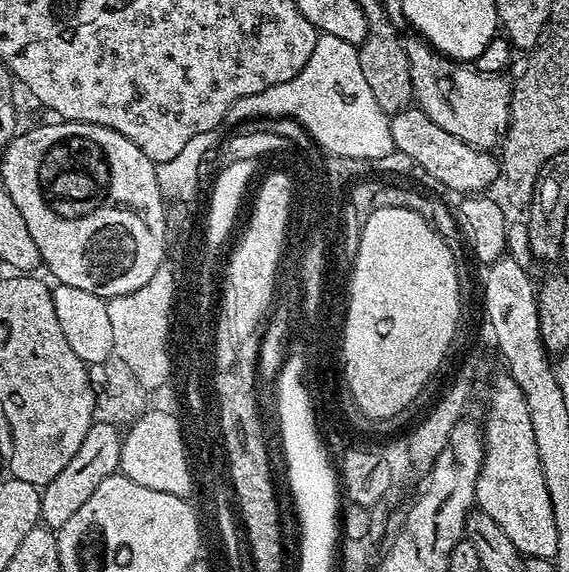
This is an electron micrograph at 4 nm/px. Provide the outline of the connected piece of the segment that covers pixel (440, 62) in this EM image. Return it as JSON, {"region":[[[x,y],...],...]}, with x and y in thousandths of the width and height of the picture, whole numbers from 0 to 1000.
{"region":[[[736,63],[721,65],[710,65],[707,77],[719,105],[728,184],[761,210],[768,224],[782,224],[789,238],[803,238],[803,245],[817,245],[817,252],[840,262],[868,264],[898,206],[898,157],[863,157],[863,150],[849,143],[849,131],[835,136],[835,124],[821,129],[821,112],[772,93]]]}

